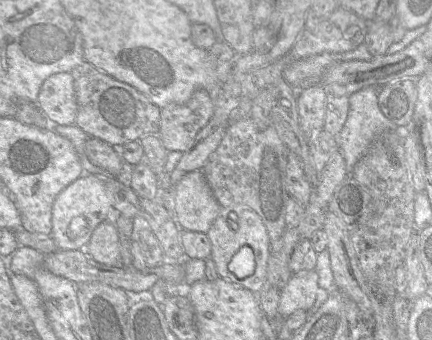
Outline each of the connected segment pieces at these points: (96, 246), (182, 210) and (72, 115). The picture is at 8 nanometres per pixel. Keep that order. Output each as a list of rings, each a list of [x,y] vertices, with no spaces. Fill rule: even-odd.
[[[107,221],[100,223],[93,231],[85,250],[95,261],[115,266],[121,261],[116,227]]]
[[[202,170],[184,175],[175,185],[175,210],[183,229],[207,233],[221,211],[221,206]]]
[[[59,72],[48,77],[41,86],[37,105],[52,125],[75,125],[78,105],[72,74]]]

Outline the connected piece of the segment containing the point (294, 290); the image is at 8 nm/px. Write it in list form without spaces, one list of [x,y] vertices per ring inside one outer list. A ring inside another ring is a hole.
[[[315,270],[293,273],[281,290],[279,316],[287,318],[297,310],[309,311],[317,297],[318,280]]]

